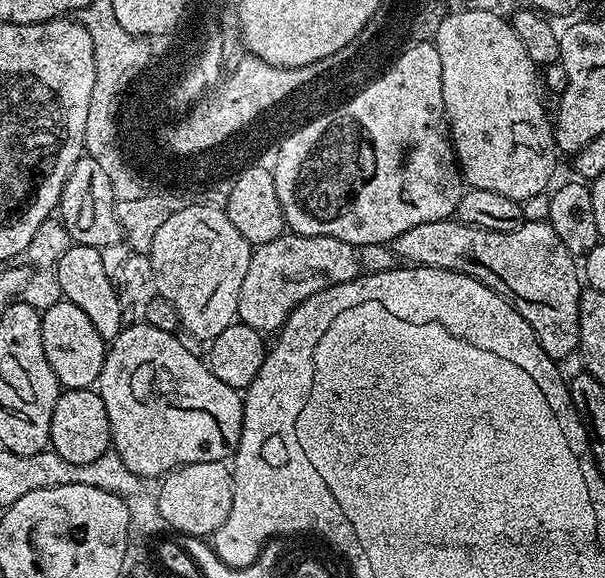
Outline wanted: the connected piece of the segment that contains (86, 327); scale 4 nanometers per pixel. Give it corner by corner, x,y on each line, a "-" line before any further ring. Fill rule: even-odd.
62,298
47,311
41,313
41,329
43,330
43,354
47,354
47,362
51,362
51,370
55,370
55,378
66,388
93,388
99,374
103,370
103,362
107,351
107,342
95,330
91,318

